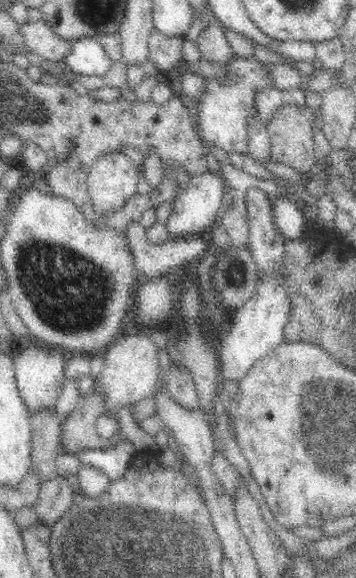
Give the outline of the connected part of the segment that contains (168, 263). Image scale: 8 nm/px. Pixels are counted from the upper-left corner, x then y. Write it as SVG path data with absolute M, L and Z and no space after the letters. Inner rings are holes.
M131 224L127 230L126 240L128 243L128 251L133 261L134 288L135 292L145 284L158 279L163 275L171 273L171 270L183 268L185 264L194 256L205 254L211 250L211 244L208 236L195 235L179 239L179 242L167 242L163 246L155 246L149 242L146 235L146 230L140 224Z

